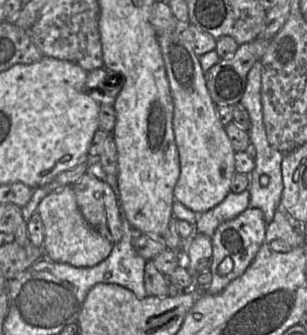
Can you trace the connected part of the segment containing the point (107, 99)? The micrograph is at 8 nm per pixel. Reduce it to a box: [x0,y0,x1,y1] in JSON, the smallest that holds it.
[84,67,123,107]

